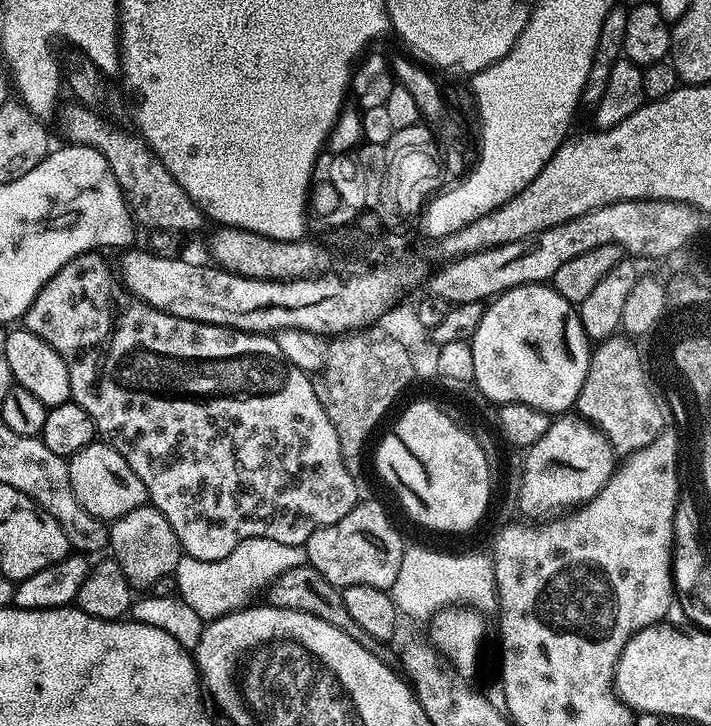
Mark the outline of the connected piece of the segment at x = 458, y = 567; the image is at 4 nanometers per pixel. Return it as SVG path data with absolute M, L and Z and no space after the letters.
M405 547L402 554L402 566L398 566L398 578L394 578L394 586L390 589L397 613L401 617L409 616L412 620L428 622L442 607L454 606L459 602L466 606L474 605L480 610L495 609L498 604L496 571L492 568L491 559L487 555L484 556L451 556L448 552L435 552L432 548Z

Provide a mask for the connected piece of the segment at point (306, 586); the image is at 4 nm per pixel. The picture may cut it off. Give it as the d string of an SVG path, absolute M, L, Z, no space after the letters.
M305 564L280 575L267 589L266 600L274 608L288 608L314 614L314 618L322 618L322 622L330 622L330 626L338 626L338 630L342 630L342 634L350 634L350 638L354 638L354 642L359 642L369 654L374 654L374 658L378 658L378 662L395 665L398 656L395 651L392 653L393 645L389 641L372 637L363 626L358 626L358 622L354 622L354 618L343 605L341 594L341 589L326 581L326 578L314 570L311 565Z

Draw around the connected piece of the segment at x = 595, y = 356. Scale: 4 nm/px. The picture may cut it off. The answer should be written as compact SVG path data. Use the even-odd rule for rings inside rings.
M624 334L599 341L589 355L586 382L574 405L579 415L603 432L613 451L620 456L629 456L644 449L653 441L660 426L660 414L654 408L638 366L636 355L640 351L637 343Z

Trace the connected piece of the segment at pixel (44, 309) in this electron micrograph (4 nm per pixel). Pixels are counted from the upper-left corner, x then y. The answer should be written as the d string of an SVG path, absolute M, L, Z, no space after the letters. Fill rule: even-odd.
M99 251L84 252L70 261L54 278L42 286L42 290L34 298L34 302L26 310L22 318L23 327L29 332L38 334L42 342L46 342L66 362L66 370L70 374L70 390L72 400L86 414L92 416L99 439L109 444L126 462L130 462L134 474L142 478L142 486L146 486L148 499L170 522L174 534L178 538L183 555L193 556L206 562L214 562L226 558L238 542L250 538L270 538L274 542L307 545L310 534L316 528L330 526L338 522L338 518L346 518L350 510L357 504L357 477L342 462L342 450L338 446L338 434L334 434L334 422L326 418L326 410L322 410L322 402L318 402L318 394L312 385L313 377L304 372L294 362L282 354L278 342L271 335L255 332L237 332L235 328L223 328L217 324L203 324L197 320L187 320L166 314L145 300L133 296L124 286L117 269L111 268L103 260Z

